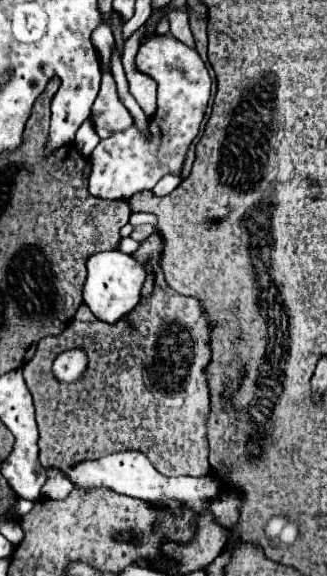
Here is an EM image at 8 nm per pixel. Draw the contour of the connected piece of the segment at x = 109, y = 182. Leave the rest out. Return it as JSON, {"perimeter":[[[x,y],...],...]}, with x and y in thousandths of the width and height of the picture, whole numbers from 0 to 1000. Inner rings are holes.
{"perimeter":[[[474,61],[456,71],[437,71],[419,92],[419,123],[468,134],[480,141],[480,193],[456,207],[450,231],[425,227],[419,217],[388,220],[388,227],[349,231],[339,238],[309,243],[278,266],[278,304],[272,304],[272,335],[303,345],[394,345],[401,339],[425,332],[468,328],[505,304],[554,304],[560,283],[572,273],[572,259],[590,248],[590,241],[609,231],[609,217],[621,210],[633,179],[639,179],[639,155],[645,155],[645,134],[609,102],[602,89],[541,71],[529,61]]]}

